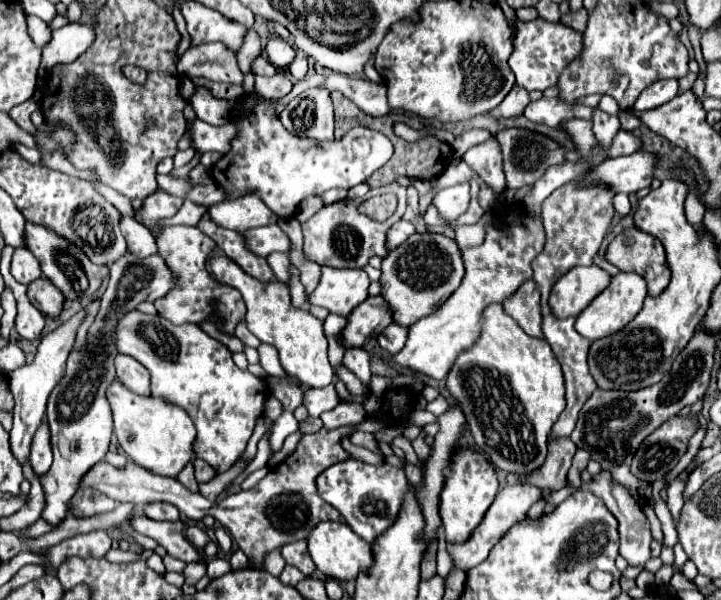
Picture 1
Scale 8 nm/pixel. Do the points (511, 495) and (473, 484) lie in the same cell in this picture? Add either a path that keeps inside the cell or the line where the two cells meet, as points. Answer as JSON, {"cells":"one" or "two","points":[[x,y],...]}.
{"cells":"two","points":[[447,543],[461,544],[470,539],[472,532],[479,527],[480,522],[484,519],[488,508],[494,502],[499,490]]}

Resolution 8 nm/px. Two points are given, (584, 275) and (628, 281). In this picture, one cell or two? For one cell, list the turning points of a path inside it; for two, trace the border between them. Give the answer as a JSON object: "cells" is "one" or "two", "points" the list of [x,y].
{"cells":"two","points":[[575,319],[610,284],[611,277]]}

